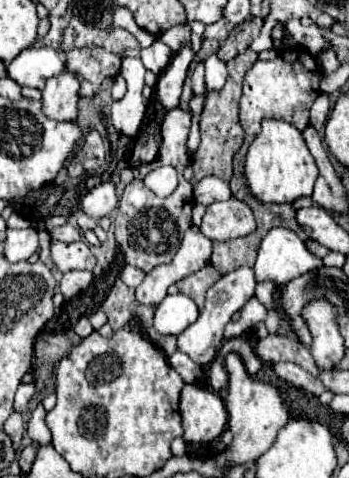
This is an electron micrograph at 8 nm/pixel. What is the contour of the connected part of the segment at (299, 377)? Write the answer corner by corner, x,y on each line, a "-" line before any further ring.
290,361
274,363
274,371
284,381
288,381
288,383
292,383
292,385
296,385
296,387
312,393
312,395
320,395
326,389
318,377
314,377
312,373
308,373
306,369
302,369
296,363
290,363

